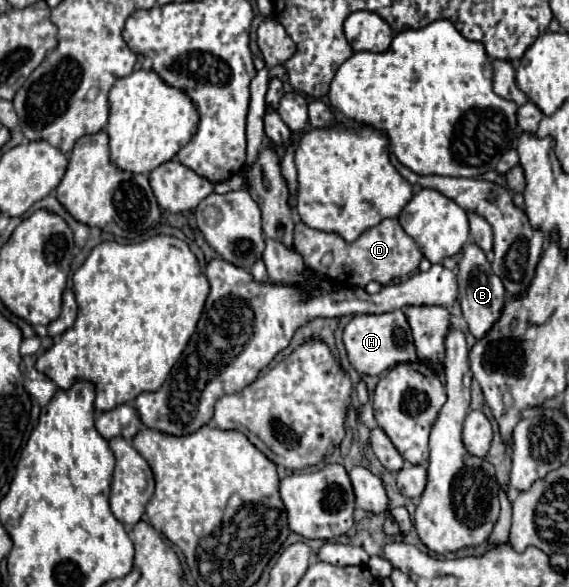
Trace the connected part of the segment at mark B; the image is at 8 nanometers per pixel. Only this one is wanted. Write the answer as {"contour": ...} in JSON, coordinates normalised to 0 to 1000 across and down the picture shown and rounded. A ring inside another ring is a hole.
{"contour":[[[821,416],[814,422],[814,443],[807,446],[803,480],[807,480],[807,497],[810,497],[807,514],[810,514],[810,528],[814,528],[814,538],[821,545],[824,566],[838,579],[845,579],[863,562],[863,552],[870,552],[870,545],[877,545],[877,532],[884,532],[888,491],[884,491],[877,470],[866,467],[859,443],[852,440],[852,433],[849,433],[849,426],[842,419]]]}

